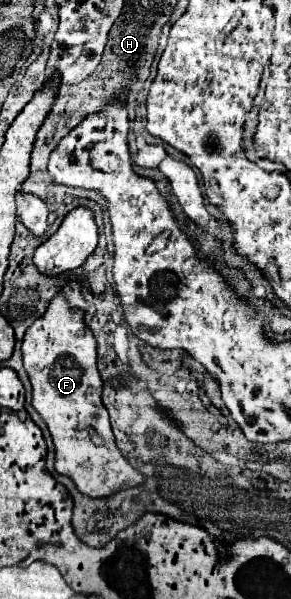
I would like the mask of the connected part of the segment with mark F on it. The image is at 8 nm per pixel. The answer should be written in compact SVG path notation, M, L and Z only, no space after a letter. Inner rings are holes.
M57 295L47 313L27 329L21 351L33 385L33 407L47 423L55 443L55 465L67 467L57 473L73 479L77 489L93 499L143 485L145 477L129 465L115 445L109 415L101 403L103 381L97 371L97 341L83 323L83 315L71 311L65 297ZM83 429L93 429L105 441L91 441L89 433L87 437L81 433ZM81 465L85 465L85 471L79 471Z

